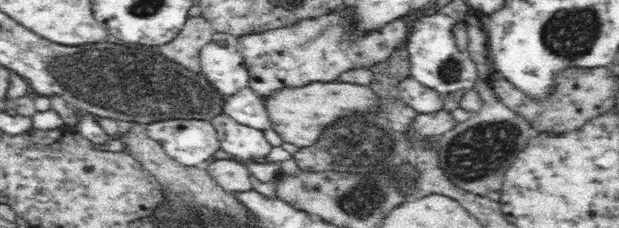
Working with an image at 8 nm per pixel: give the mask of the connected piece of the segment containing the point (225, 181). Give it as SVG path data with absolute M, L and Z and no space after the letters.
M222 155L207 163L204 168L228 192L239 194L253 191L250 170L239 159Z

